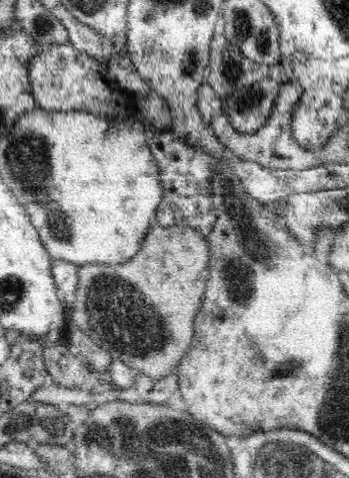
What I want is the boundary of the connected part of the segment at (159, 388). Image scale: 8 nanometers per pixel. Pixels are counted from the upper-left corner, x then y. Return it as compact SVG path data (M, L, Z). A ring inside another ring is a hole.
M174 371L157 380L142 374L142 372L137 372L134 388L141 396L142 401L164 404L172 397L172 393L179 389L177 372Z

